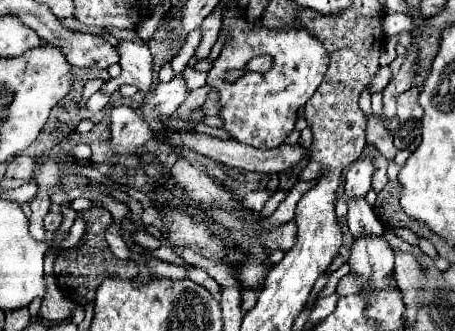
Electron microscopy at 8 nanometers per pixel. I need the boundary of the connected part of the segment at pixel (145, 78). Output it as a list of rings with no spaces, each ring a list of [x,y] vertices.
[[[120,40],[116,46],[122,74],[101,86],[100,91],[111,95],[122,84],[134,84],[142,92],[152,88],[152,54],[142,40]]]

